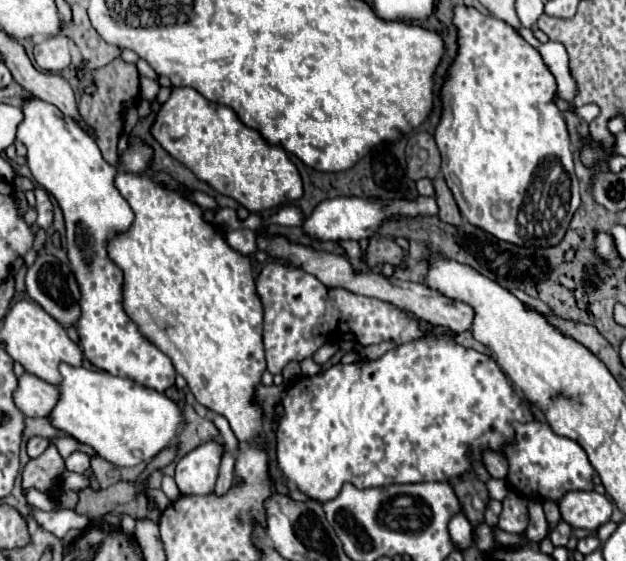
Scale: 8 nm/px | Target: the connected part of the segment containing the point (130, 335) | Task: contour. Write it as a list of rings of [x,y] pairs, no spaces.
[[[32,96],[22,98],[20,108],[24,120],[18,124],[16,138],[28,148],[28,168],[34,180],[58,200],[64,212],[68,258],[82,290],[82,316],[76,330],[82,348],[86,350],[86,358],[100,370],[130,378],[148,390],[164,392],[174,386],[174,366],[164,352],[140,334],[122,310],[122,272],[106,254],[108,240],[114,234],[128,230],[134,220],[134,212],[114,186],[118,170],[102,158],[96,142],[78,126],[78,122],[62,114],[54,104]]]

